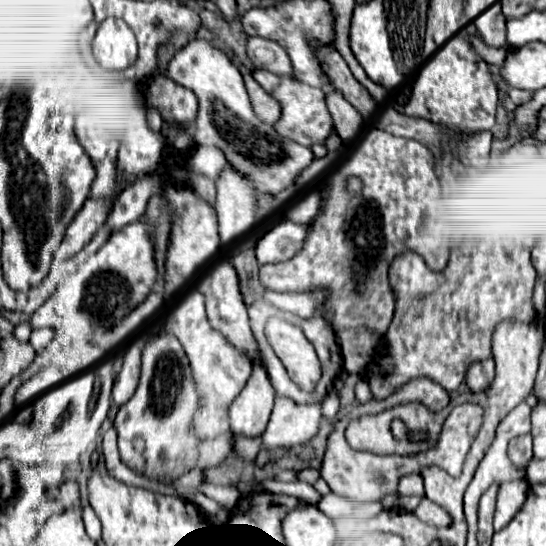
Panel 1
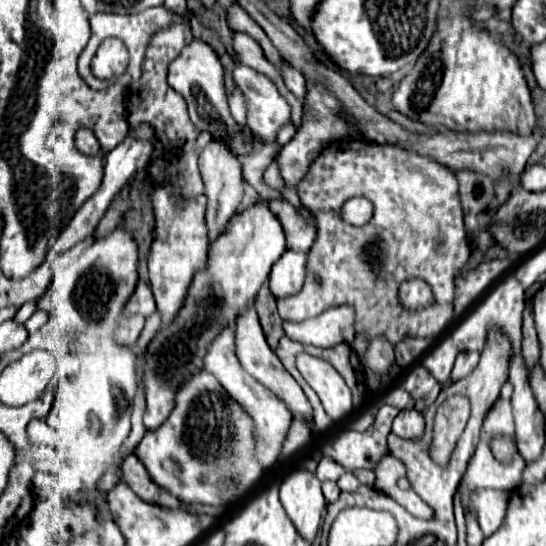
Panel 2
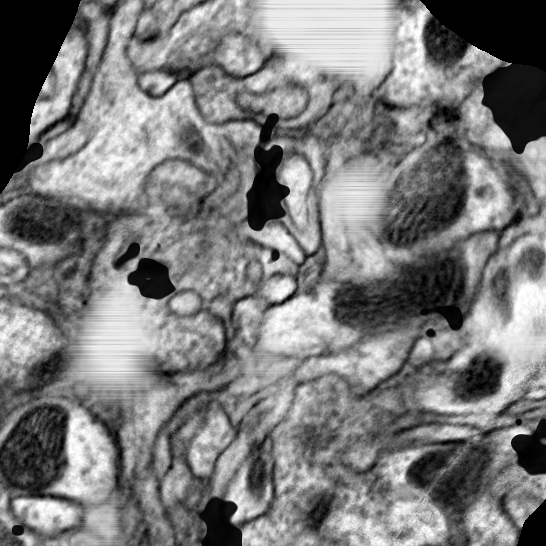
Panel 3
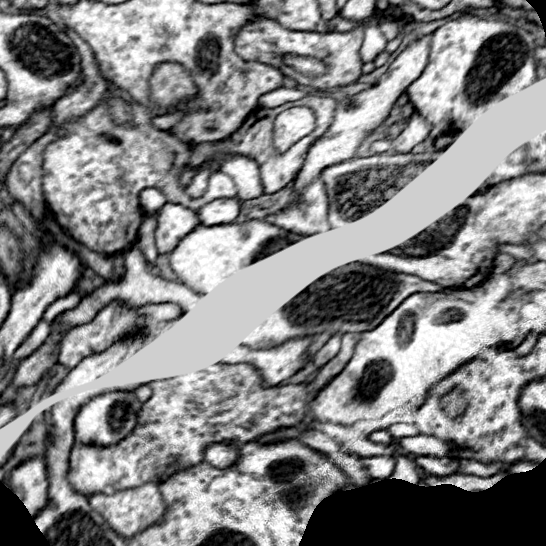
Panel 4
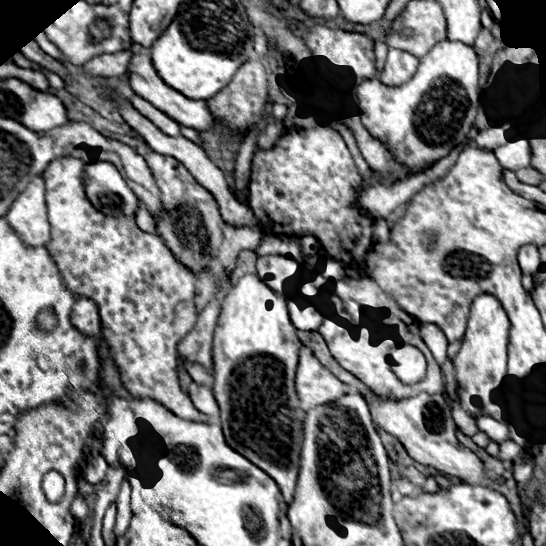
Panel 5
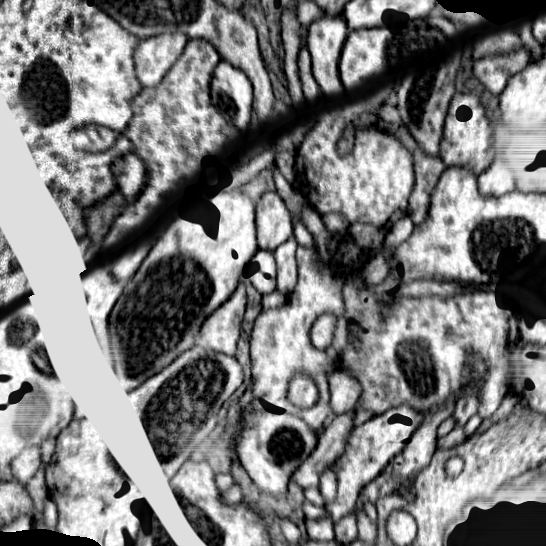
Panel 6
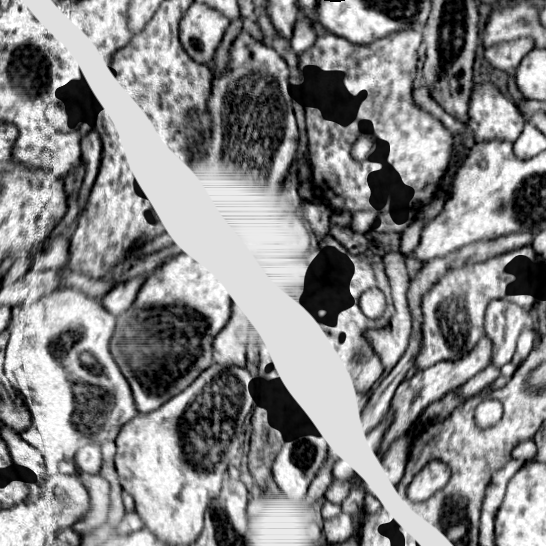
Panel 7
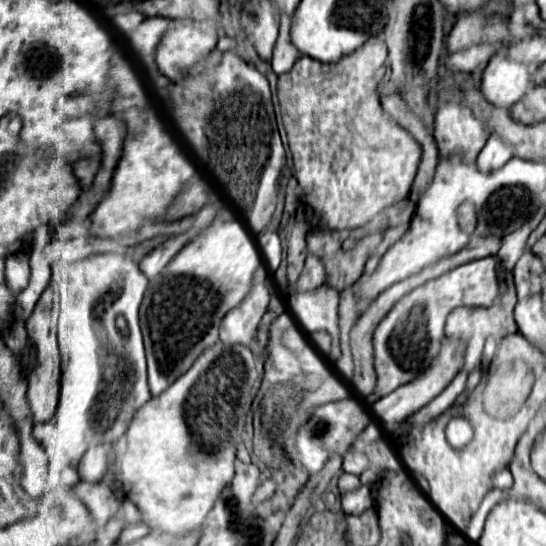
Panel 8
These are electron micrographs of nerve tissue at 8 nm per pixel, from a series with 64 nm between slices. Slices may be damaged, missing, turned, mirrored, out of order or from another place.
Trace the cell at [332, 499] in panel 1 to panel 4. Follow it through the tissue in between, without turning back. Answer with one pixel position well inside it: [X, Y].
[373, 43]

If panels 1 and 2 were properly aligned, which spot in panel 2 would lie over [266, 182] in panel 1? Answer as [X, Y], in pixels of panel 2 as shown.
[241, 170]

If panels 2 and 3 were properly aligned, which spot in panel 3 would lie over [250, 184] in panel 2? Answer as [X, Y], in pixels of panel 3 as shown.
[257, 373]

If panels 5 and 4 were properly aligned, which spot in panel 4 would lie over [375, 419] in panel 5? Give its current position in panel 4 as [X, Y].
[343, 159]

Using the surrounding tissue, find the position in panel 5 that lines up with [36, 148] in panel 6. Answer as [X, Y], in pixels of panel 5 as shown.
[16, 368]

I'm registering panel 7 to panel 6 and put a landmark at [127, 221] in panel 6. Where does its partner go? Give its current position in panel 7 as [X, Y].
[94, 197]

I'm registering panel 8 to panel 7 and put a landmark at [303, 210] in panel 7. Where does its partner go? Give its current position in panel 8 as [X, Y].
[284, 225]

